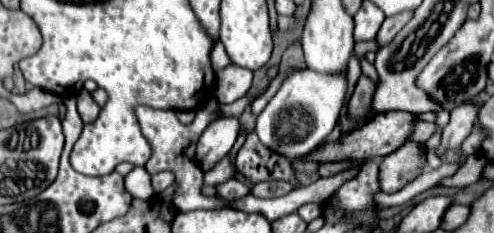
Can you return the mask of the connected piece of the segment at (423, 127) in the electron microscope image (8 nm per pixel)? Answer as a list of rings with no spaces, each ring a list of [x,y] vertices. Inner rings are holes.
[[[430,114],[430,118],[428,118],[428,122],[424,122],[424,120],[416,120],[414,122],[414,128],[412,128],[412,134],[408,136],[410,140],[416,140],[416,142],[426,142],[432,134],[434,134],[434,130],[436,130],[436,126],[434,126],[434,116]]]

